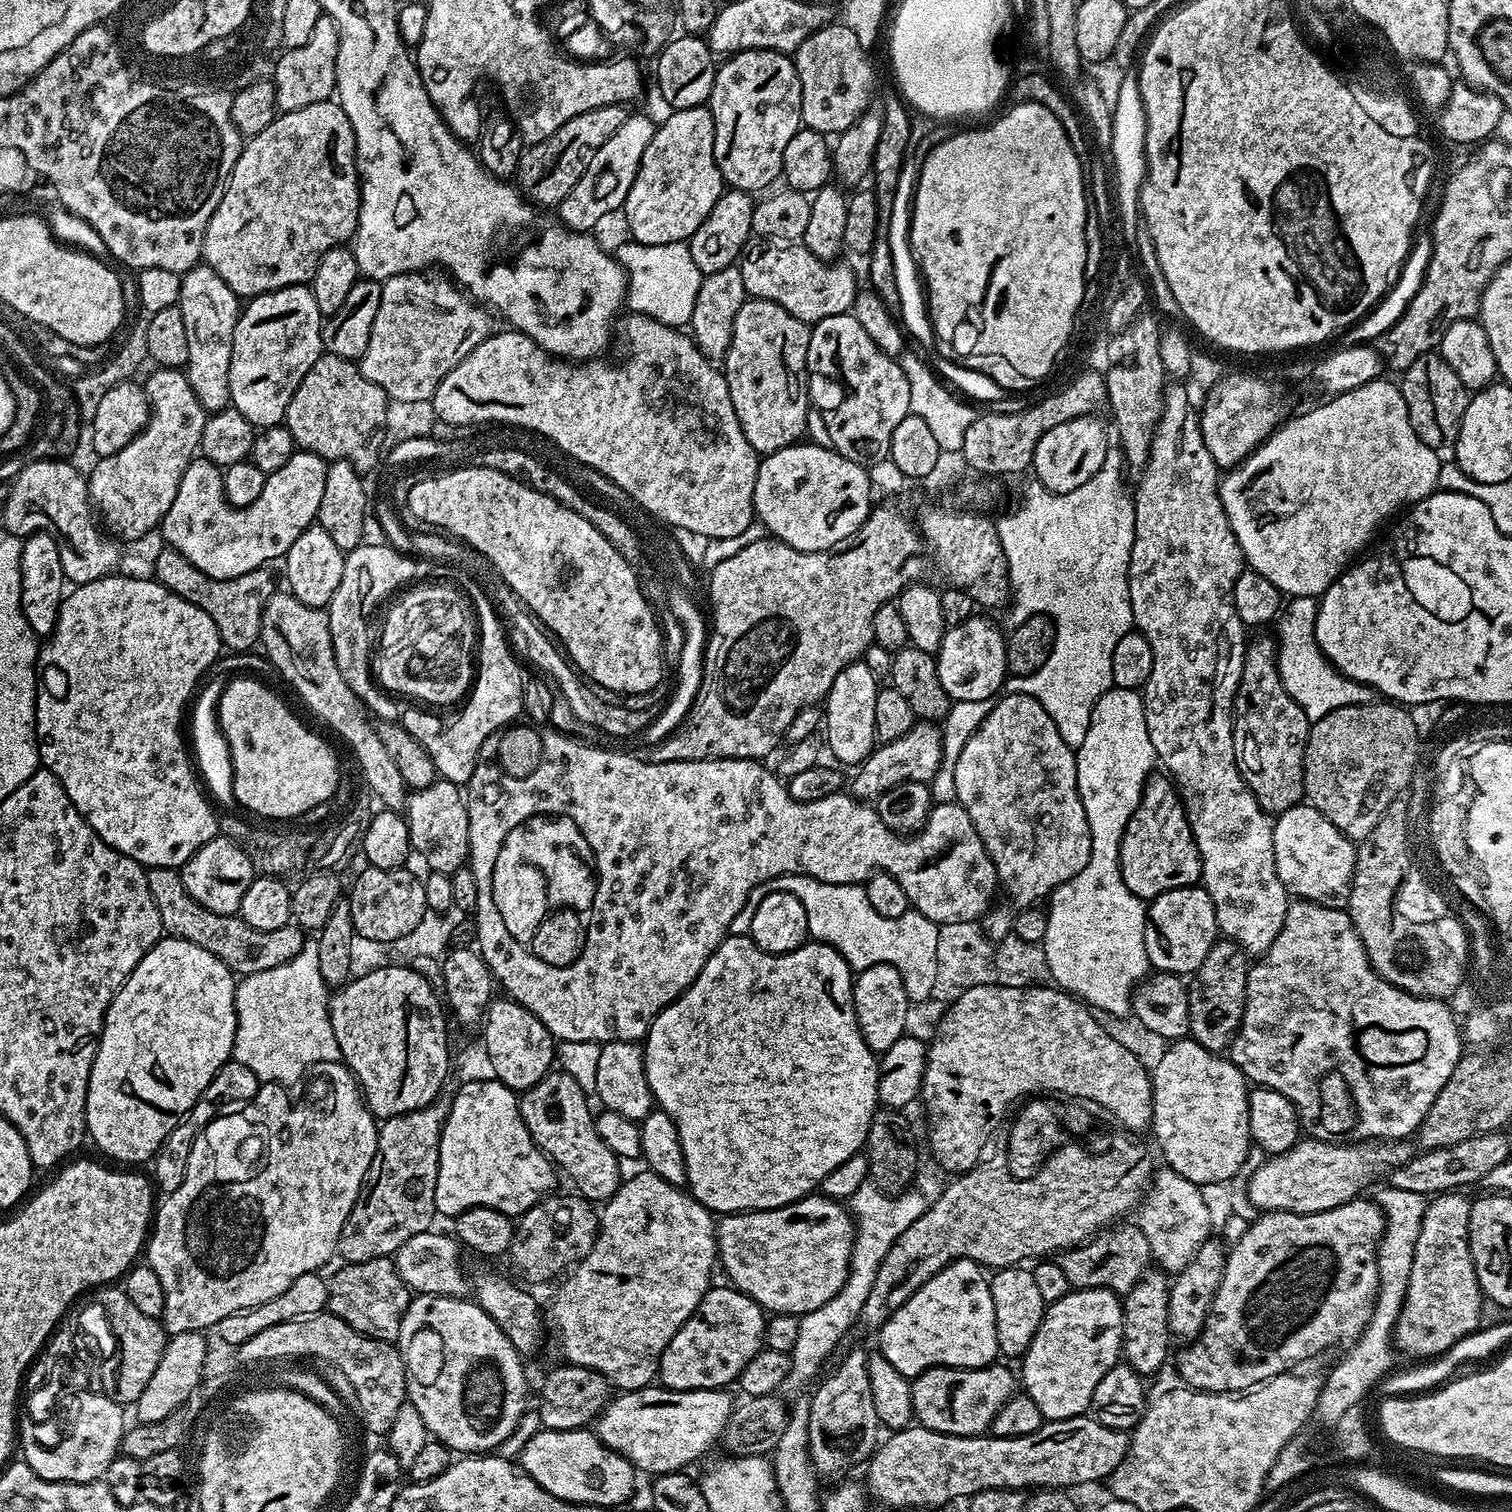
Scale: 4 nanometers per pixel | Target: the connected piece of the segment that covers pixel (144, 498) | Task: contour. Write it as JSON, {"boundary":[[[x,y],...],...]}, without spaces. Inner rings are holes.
{"boundary":[[[157,367],[152,371],[156,372],[150,373],[148,381],[143,381],[142,384],[150,401],[147,424],[129,444],[122,446],[122,450],[112,456],[99,457],[92,473],[89,471],[86,476],[88,498],[103,527],[113,537],[124,542],[141,538],[164,519],[164,515],[170,510],[170,502],[174,502],[174,494],[178,492],[182,474],[197,455],[206,419],[204,407],[198,402],[187,375],[181,369]]]}

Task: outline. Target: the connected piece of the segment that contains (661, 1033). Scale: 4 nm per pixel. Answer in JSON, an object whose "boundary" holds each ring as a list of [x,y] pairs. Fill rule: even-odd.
{"boundary":[[[729,935],[714,950],[710,962],[702,966],[702,974],[678,999],[661,1012],[657,1012],[648,1035],[643,1041],[644,1069],[653,1101],[659,1111],[665,1112],[676,1124],[680,1145],[686,1158],[687,1187],[690,1195],[713,1214],[734,1212],[761,1212],[781,1208],[796,1200],[813,1195],[821,1182],[846,1158],[857,1155],[865,1147],[870,1122],[875,1114],[880,1095],[878,1078],[880,1066],[877,1053],[866,1046],[864,1036],[856,1021],[852,1005],[853,969],[828,944],[806,942],[792,952],[764,952],[748,936]]]}

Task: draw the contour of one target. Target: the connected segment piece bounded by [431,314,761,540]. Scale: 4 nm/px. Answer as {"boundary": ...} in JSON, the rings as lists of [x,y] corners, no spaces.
{"boundary":[[[628,314],[624,321],[621,319],[618,324],[618,335],[615,337],[614,344],[616,348],[616,360],[604,360],[605,358],[593,358],[583,362],[569,362],[564,358],[549,356],[526,334],[515,330],[508,332],[497,331],[495,334],[489,334],[474,351],[434,390],[431,401],[436,411],[437,421],[448,424],[470,424],[477,422],[497,422],[500,418],[517,420],[524,423],[534,430],[543,430],[549,436],[556,437],[556,440],[568,448],[569,452],[576,454],[576,462],[584,463],[588,467],[602,473],[605,478],[612,480],[628,495],[629,501],[641,504],[652,516],[657,516],[665,525],[673,524],[676,528],[685,528],[688,532],[693,532],[696,536],[709,536],[712,540],[732,540],[735,536],[740,536],[748,527],[754,524],[754,486],[758,478],[761,457],[746,442],[746,434],[742,434],[742,426],[738,422],[738,414],[734,414],[734,402],[730,402],[730,390],[724,377],[723,371],[707,356],[703,356],[698,350],[698,346],[692,340],[687,331],[679,327],[664,325],[652,317]]]}

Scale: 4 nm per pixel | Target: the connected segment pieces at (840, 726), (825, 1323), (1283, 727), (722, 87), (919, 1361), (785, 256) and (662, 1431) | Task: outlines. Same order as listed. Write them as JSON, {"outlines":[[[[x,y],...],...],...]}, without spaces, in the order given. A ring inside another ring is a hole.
{"outlines":[[[[863,662],[846,666],[838,674],[838,678],[834,678],[822,708],[822,728],[823,731],[828,731],[828,748],[834,759],[859,766],[871,754],[872,749],[877,747],[874,730],[874,702],[877,691],[878,677]]],[[[871,1182],[858,1186],[850,1201],[850,1211],[856,1225],[856,1241],[852,1247],[848,1277],[842,1290],[838,1290],[838,1294],[834,1294],[834,1298],[830,1298],[826,1306],[818,1306],[818,1310],[810,1310],[800,1317],[798,1342],[794,1342],[794,1350],[790,1354],[792,1369],[787,1379],[789,1385],[800,1388],[803,1384],[811,1385],[817,1379],[816,1371],[823,1366],[824,1359],[839,1346],[844,1335],[849,1335],[850,1329],[858,1320],[859,1311],[869,1297],[870,1288],[874,1285],[874,1278],[877,1277],[886,1254],[889,1254],[899,1235],[913,1226],[928,1206],[929,1202],[917,1190],[905,1190],[899,1196],[890,1196]]],[[[1256,640],[1253,644],[1251,641],[1247,645],[1234,701],[1232,737],[1238,770],[1246,786],[1258,798],[1264,812],[1279,814],[1305,799],[1304,751],[1310,721],[1302,706],[1286,694],[1286,686],[1282,686],[1276,669],[1276,647],[1269,640]]],[[[751,48],[729,55],[725,60],[728,61],[721,63],[716,69],[714,86],[707,102],[714,118],[714,158],[729,189],[760,194],[771,189],[775,180],[781,179],[786,145],[802,127],[802,86],[793,57],[783,52],[771,52],[769,48]]],[[[954,1260],[934,1274],[911,1298],[882,1325],[879,1355],[885,1356],[903,1376],[915,1378],[927,1368],[986,1368],[997,1359],[994,1298],[990,1294],[990,1280],[985,1269],[973,1260]]],[[[760,242],[749,243],[738,261],[749,297],[774,302],[809,326],[822,318],[843,316],[851,309],[858,285],[846,265],[818,259],[802,242],[756,243]]],[[[649,1386],[634,1392],[624,1392],[617,1398],[609,1399],[608,1405],[594,1421],[594,1431],[600,1441],[610,1450],[624,1456],[633,1468],[641,1473],[678,1472],[687,1469],[712,1443],[724,1434],[728,1419],[732,1416],[734,1401],[728,1390],[703,1388],[693,1392],[672,1392],[663,1386]]]]}

